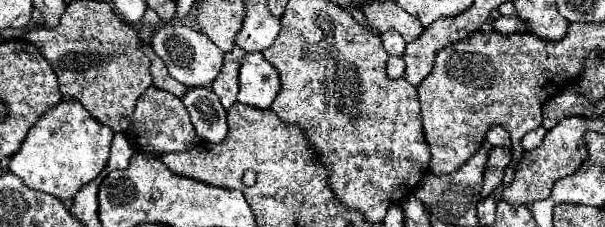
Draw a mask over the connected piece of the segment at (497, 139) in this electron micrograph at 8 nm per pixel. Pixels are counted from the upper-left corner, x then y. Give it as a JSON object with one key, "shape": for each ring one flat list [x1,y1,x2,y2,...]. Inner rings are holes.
{"shape":[[493,124,485,136,487,144,489,146,511,146,511,140,509,140,509,132,501,126,501,124]]}

